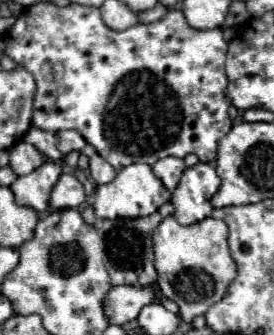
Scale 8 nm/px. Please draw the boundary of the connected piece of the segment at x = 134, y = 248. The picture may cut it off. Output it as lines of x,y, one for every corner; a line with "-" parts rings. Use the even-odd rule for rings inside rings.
171,201
161,205
153,215
147,217
137,217
137,219
99,219
93,213
93,207
87,207
83,211
83,219
91,223
105,241
107,247
107,257
105,257
105,267
111,277
113,285
127,285
127,283
155,283
157,281
157,271
153,267
153,247
151,247
151,235
155,227
173,213

